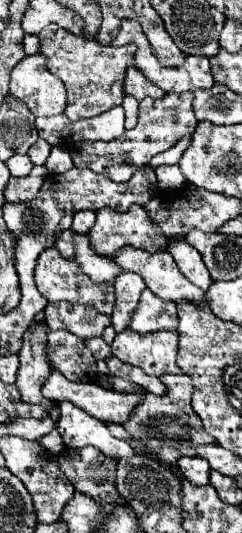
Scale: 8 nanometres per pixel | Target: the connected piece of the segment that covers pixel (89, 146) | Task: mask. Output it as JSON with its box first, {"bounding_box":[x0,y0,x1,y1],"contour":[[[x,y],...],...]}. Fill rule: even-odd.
{"bounding_box":[70,93,198,181],"contour":[[[168,93],[164,99],[146,97],[140,101],[138,123],[114,141],[80,141],[70,149],[74,167],[88,167],[112,181],[128,181],[134,171],[150,163],[150,159],[170,149],[182,135],[192,133],[198,125],[192,111],[192,93]]]}

